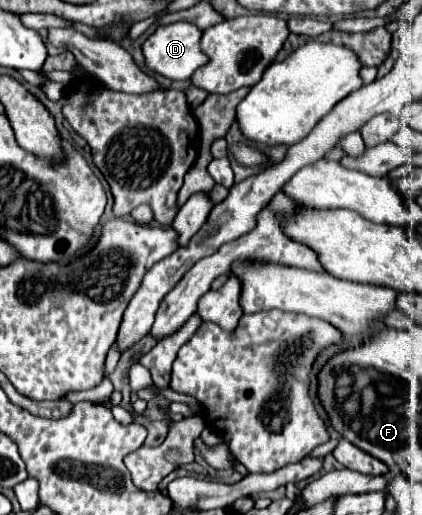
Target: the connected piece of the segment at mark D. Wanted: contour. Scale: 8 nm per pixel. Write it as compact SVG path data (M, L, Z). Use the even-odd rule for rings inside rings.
M186 21L170 23L170 25L160 25L156 29L156 33L150 35L148 41L144 43L146 65L150 69L158 71L160 75L168 77L168 79L188 81L198 67L202 67L202 65L208 63L208 57L200 49L200 37L202 37L202 31L196 25L186 23Z

